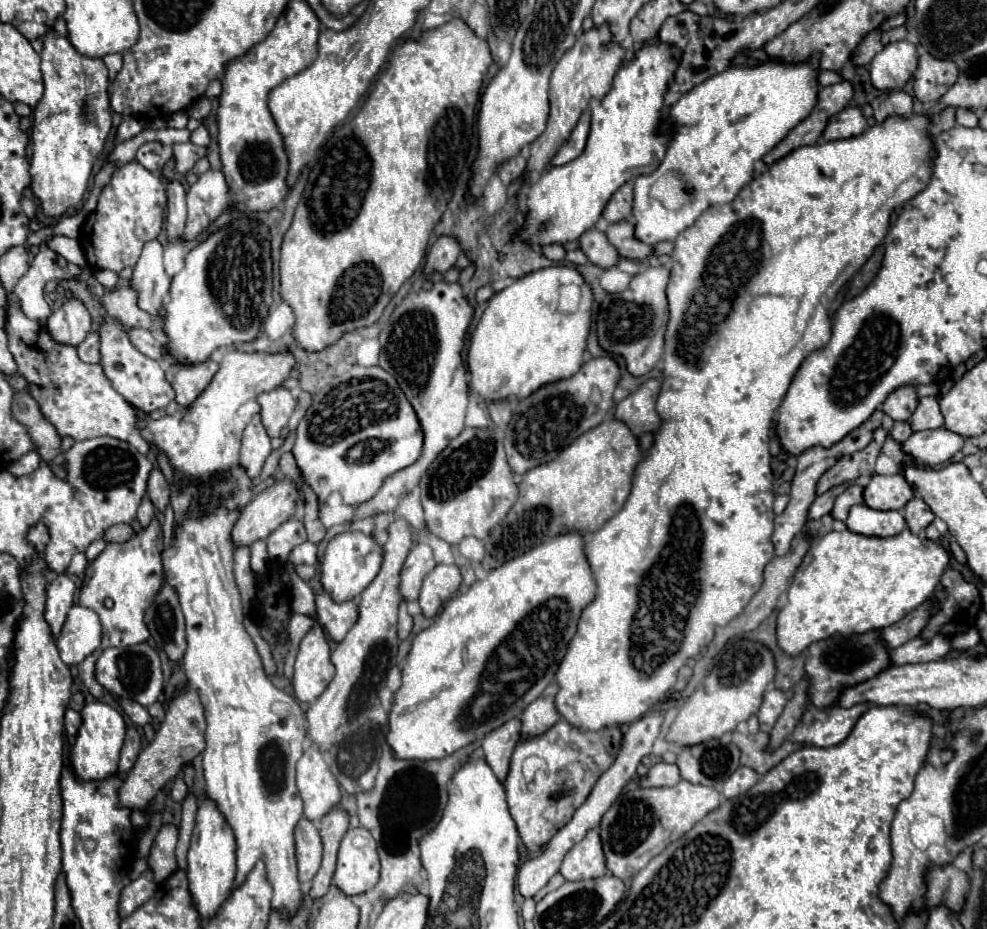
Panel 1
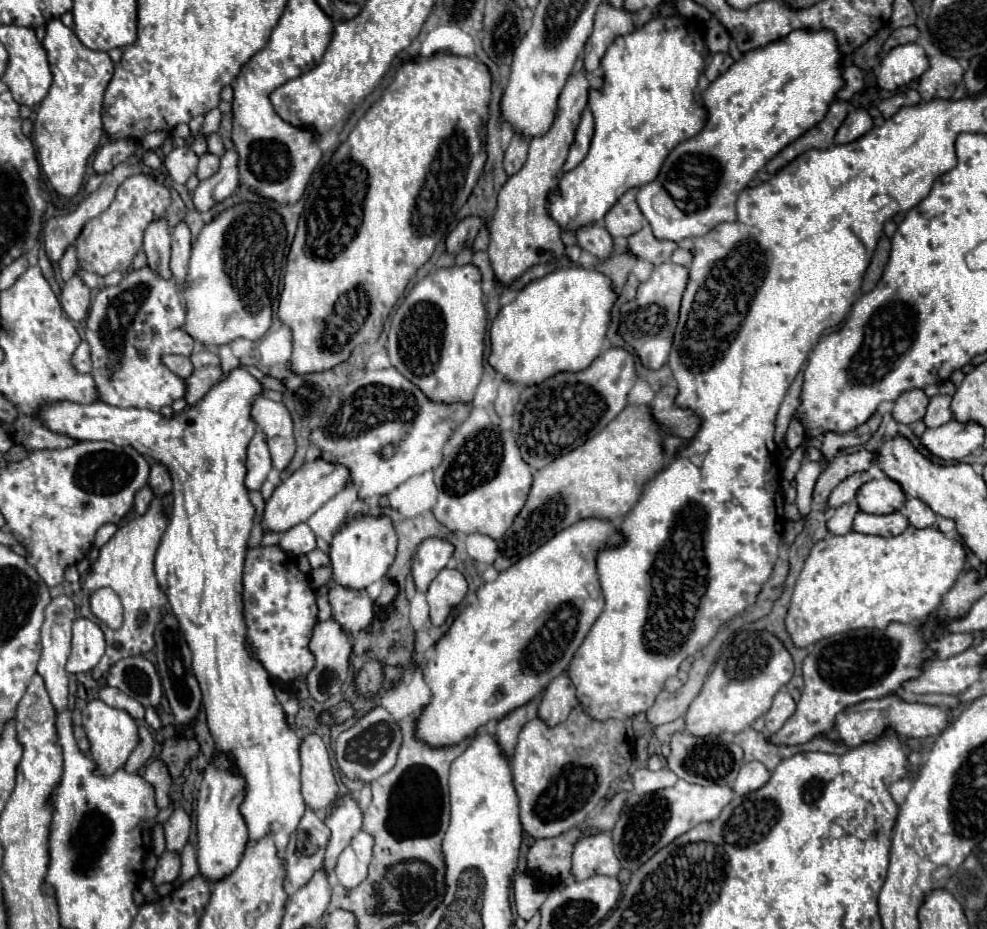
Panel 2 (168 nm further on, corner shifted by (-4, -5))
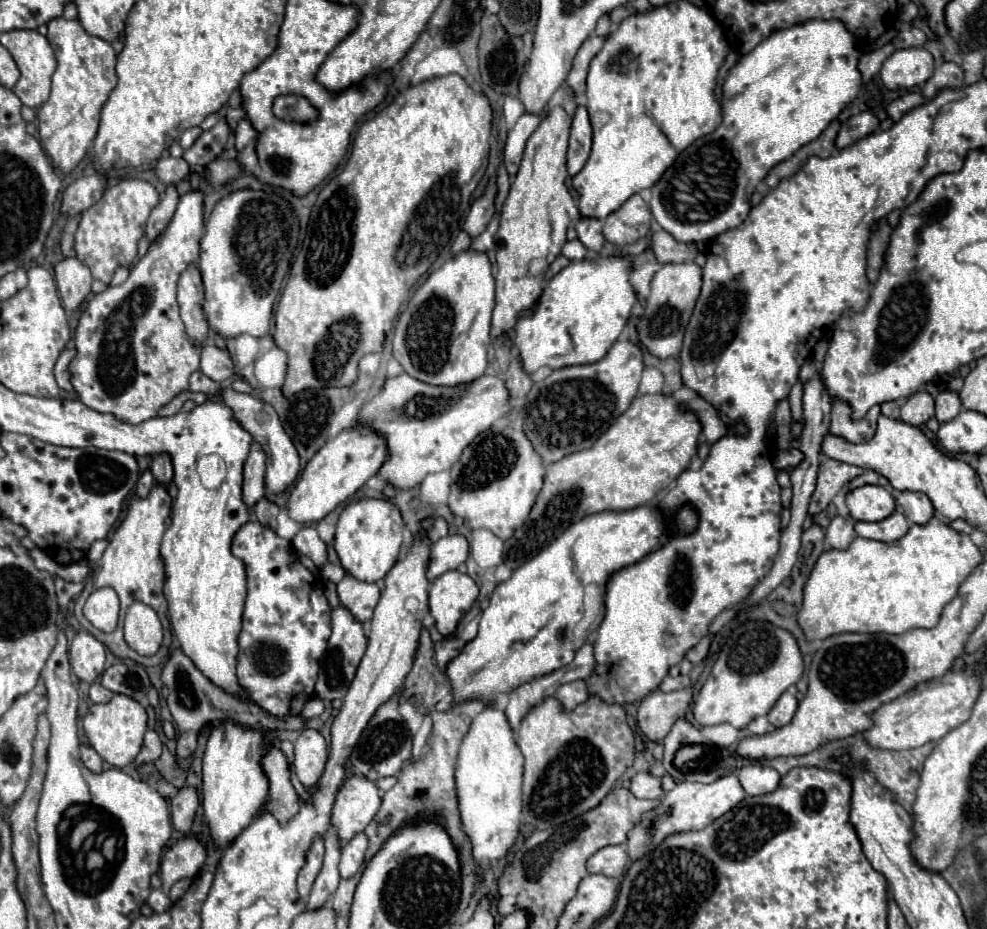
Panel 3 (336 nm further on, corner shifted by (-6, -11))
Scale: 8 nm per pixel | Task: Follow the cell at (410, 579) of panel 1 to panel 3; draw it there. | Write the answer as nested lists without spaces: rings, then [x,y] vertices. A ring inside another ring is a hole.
[[[447,535],[435,541],[431,547],[427,579],[433,581],[445,571],[457,569],[461,563],[465,563],[467,555],[469,555],[469,543],[463,535]]]

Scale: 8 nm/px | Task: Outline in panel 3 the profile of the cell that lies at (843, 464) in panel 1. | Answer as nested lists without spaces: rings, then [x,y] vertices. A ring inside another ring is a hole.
[[[823,457],[821,465],[819,465],[817,487],[815,487],[815,493],[809,503],[809,515],[815,515],[815,513],[821,513],[823,509],[827,509],[831,499],[845,487],[845,483],[849,483],[853,477],[857,477],[861,473],[863,473],[861,467]]]

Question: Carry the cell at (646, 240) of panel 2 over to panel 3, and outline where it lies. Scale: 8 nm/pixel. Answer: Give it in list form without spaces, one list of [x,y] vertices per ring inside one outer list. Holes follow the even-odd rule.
[[[657,229],[653,233],[653,253],[659,263],[685,263],[695,261],[699,251],[695,243],[679,243],[671,233]]]

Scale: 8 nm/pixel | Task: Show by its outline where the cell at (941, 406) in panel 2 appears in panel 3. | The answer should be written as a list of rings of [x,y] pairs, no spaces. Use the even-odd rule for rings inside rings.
[[[943,391],[935,399],[935,409],[937,409],[935,417],[939,419],[939,423],[947,423],[955,415],[959,415],[959,411],[961,411],[961,399],[959,399],[959,395],[955,391]]]

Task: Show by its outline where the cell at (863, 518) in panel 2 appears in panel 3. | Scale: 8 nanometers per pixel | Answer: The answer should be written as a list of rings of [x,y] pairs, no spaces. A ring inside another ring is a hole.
[[[895,511],[887,519],[877,521],[877,523],[861,523],[859,521],[859,523],[855,523],[855,531],[859,537],[891,543],[891,541],[901,539],[909,531],[909,521],[905,519],[903,513]]]

